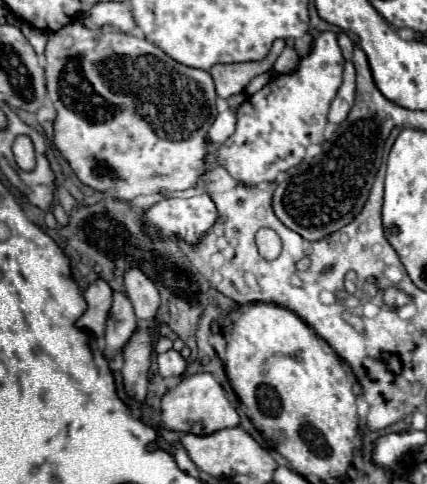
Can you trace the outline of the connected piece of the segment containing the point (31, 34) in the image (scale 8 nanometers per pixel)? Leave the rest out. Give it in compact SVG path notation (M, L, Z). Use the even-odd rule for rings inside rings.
M28 23L22 25L22 33L24 37L28 39L28 43L34 47L34 51L38 55L44 55L44 47L46 47L46 33L44 31L38 31L36 27L30 27Z

